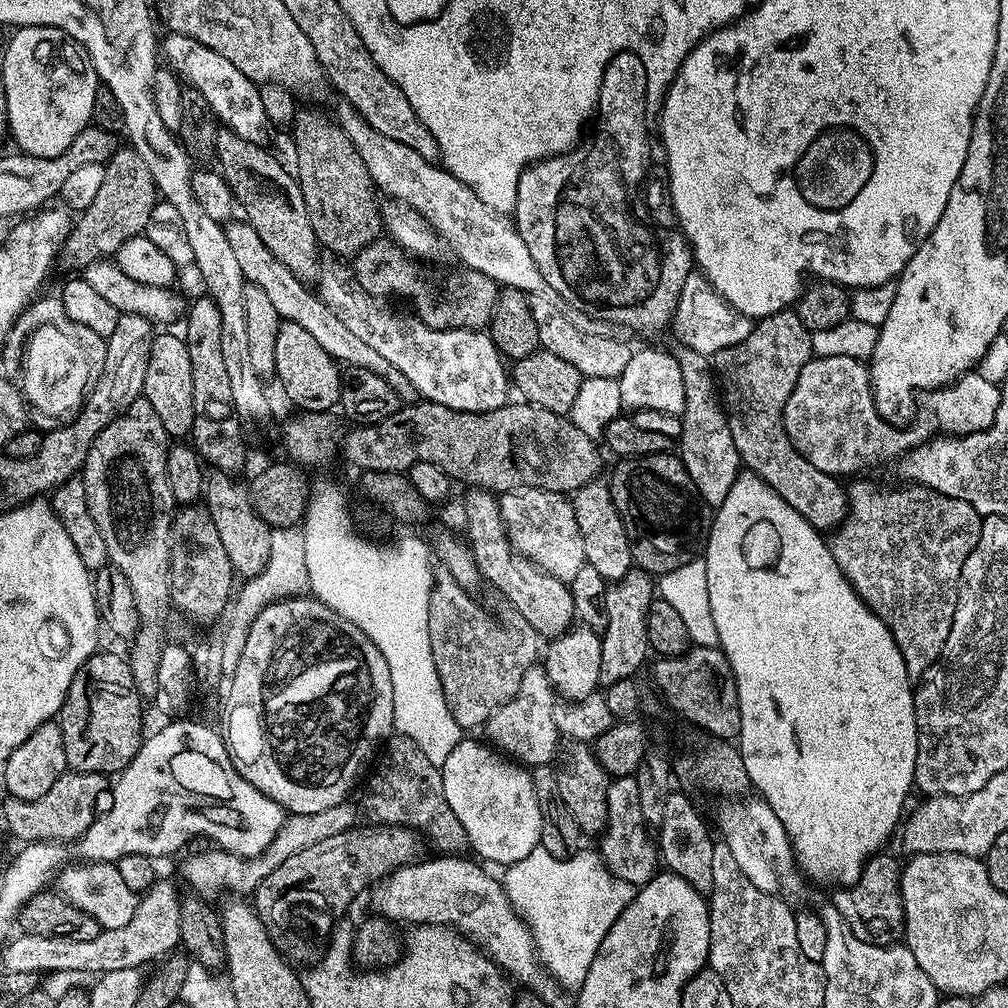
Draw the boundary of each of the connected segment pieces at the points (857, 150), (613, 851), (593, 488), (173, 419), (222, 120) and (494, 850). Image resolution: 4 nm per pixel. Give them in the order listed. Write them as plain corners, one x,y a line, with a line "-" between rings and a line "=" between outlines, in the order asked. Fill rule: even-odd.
829,130
814,140
796,167
797,188
816,209
844,208
869,181
873,170
871,148
865,139
850,130
=
635,775
617,776
608,785
608,824
599,837
598,855
605,866
618,878
630,882
633,886
643,886
657,875
658,848
648,837
649,829
644,823
639,808
639,790
-
657,864
657,868
656,868
=
592,481
573,493
572,509
577,519
579,533
582,535
585,563
593,566
604,580
615,582
631,571
634,564
634,550
627,525
612,502
611,487
607,483
600,483
=
160,331
153,335
142,396
150,402
150,406
154,406
154,414
158,414
169,437
184,438
188,431
188,435
193,431
197,423
195,420
198,420
194,402
194,374
190,370
190,350
183,335
=
168,32
162,40
162,60
169,69
175,72
177,77
189,89
197,91
206,100
211,115
223,127
228,128
234,134
246,138
250,142
263,145
264,127
269,127
269,121
265,110
262,108
262,98
259,97
260,89
257,81
246,78
234,62
222,58
218,50
210,50
210,46
202,46
189,36
183,36
177,32
=
461,738
454,750
450,750
440,773
446,802
450,802
454,818
458,818
467,847
473,848
481,861
507,866
541,847
544,816
538,806
532,773
527,767
487,743

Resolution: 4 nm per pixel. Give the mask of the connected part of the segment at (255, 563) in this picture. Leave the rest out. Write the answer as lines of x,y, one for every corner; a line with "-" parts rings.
209,471
203,481
202,500
208,503
211,531
222,538
222,547
226,549
226,558
230,558
233,573
247,578
257,576
268,561
272,528
254,510
247,487
243,483
240,485
236,479
235,475
227,472

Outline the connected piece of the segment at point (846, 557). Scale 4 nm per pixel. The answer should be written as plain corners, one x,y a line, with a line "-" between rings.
864,480
858,481
857,484
851,485
849,483
846,488
848,494
848,517
839,528
831,533
830,547
834,558
838,562
838,566
842,570
842,574
846,574
846,578
854,586
856,593
866,602
866,606
871,612
878,614
878,618
882,618
882,622
890,630
894,642
898,642
898,650
902,650
902,658
906,662
908,677
916,682
942,654
942,646
946,646
946,638
950,634
950,626
954,622
954,610
958,606
958,598
962,587
960,571
966,562
966,558
970,558
970,550
974,550
974,546
978,546
982,517
979,512
974,510
974,506
970,506
970,502
959,500
958,498
950,498
946,494
935,492
935,490
928,488
925,484
909,483
907,486
900,487
904,488
875,488
874,485
867,484

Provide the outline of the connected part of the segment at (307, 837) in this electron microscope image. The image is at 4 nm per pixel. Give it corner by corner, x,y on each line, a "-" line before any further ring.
345,802
335,804
326,810
316,814
289,815
280,832
271,840
271,844
260,856
245,858
235,856
233,852
225,852
219,846
209,847
209,852
196,852
184,864
184,880
189,884
193,893
199,894
204,898
216,896
219,892
224,894
244,894
251,893
265,880
265,878
276,869
290,854
302,850
306,846
312,846
314,842
320,842
322,838
329,837
330,834
345,832
347,828
353,827
351,803

